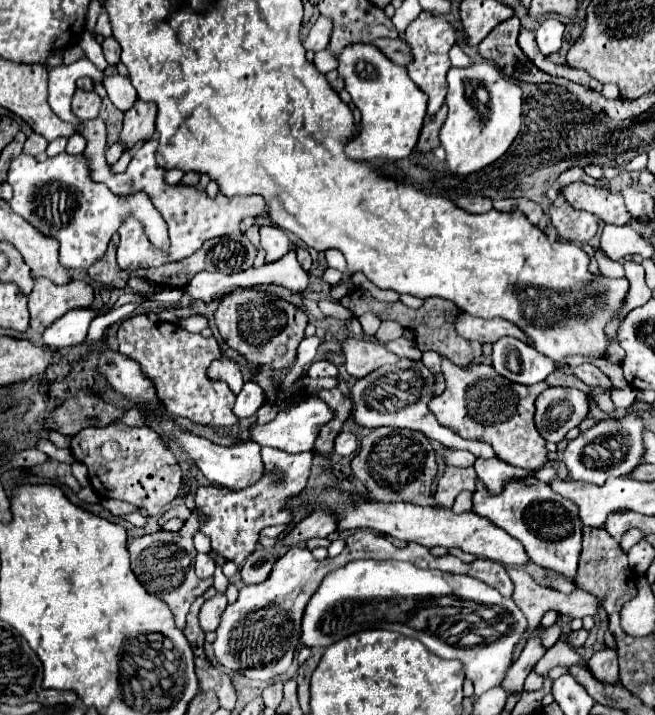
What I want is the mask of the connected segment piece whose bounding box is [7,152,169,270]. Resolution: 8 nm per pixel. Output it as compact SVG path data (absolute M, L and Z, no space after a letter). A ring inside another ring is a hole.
M61 152L53 158L47 158L45 162L37 162L33 156L21 154L11 162L9 168L9 178L7 182L13 186L13 200L9 202L11 210L15 210L17 214L21 214L27 222L31 222L33 226L37 226L41 232L45 232L47 236L55 236L61 244L59 248L59 262L69 268L69 270L87 270L91 264L95 264L107 250L107 244L111 240L111 236L119 230L121 220L129 214L133 214L137 220L141 220L145 224L145 232L149 236L149 240L161 248L167 250L169 248L169 238L167 238L167 226L161 218L161 214L153 208L153 204L149 202L149 198L145 194L133 194L129 198L119 198L115 196L105 184L97 184L89 178L89 168L87 162L81 154L77 156L69 156L67 152ZM49 182L59 182L63 188L67 188L73 198L75 198L75 210L73 216L67 224L63 224L61 228L55 228L51 222L47 222L45 218L41 218L37 214L35 208L35 198L41 192L41 188Z

